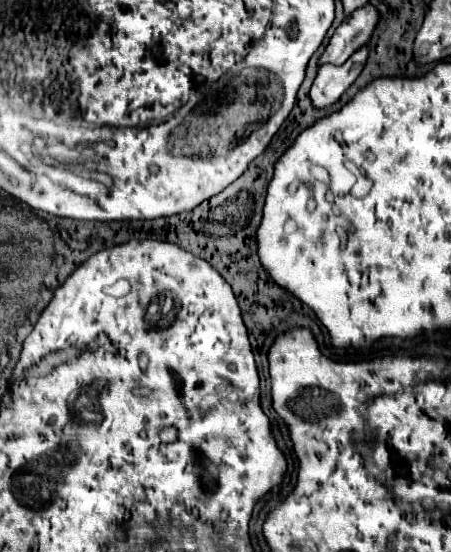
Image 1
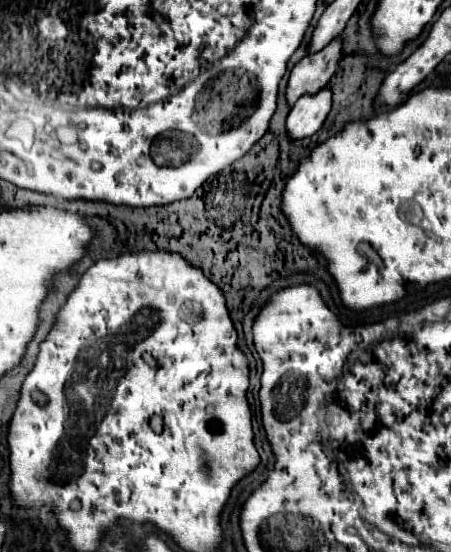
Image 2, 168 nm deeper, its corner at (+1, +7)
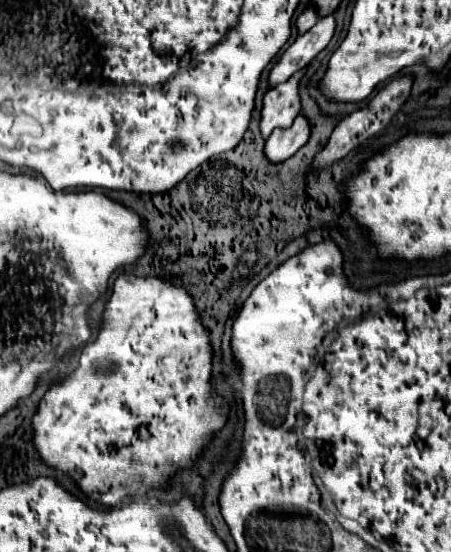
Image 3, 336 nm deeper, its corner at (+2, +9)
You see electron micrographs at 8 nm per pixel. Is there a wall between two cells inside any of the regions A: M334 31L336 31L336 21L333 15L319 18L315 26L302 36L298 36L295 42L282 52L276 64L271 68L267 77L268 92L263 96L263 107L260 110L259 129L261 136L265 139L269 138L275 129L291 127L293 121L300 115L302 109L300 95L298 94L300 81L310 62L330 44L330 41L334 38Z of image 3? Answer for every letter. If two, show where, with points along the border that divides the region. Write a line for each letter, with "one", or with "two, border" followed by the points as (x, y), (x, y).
A: two, border (305, 69), (300, 69), (285, 81), (268, 90)

